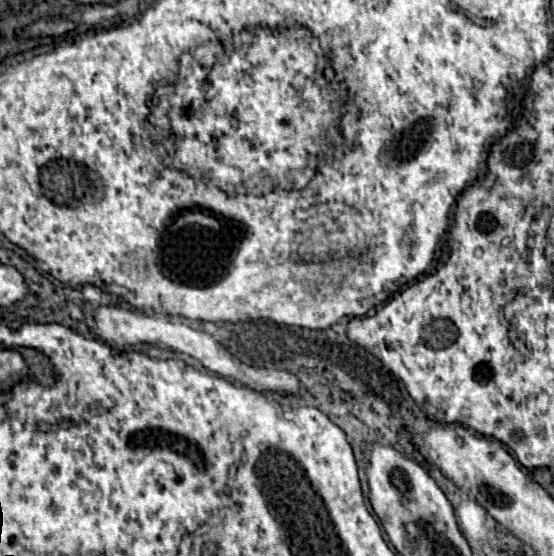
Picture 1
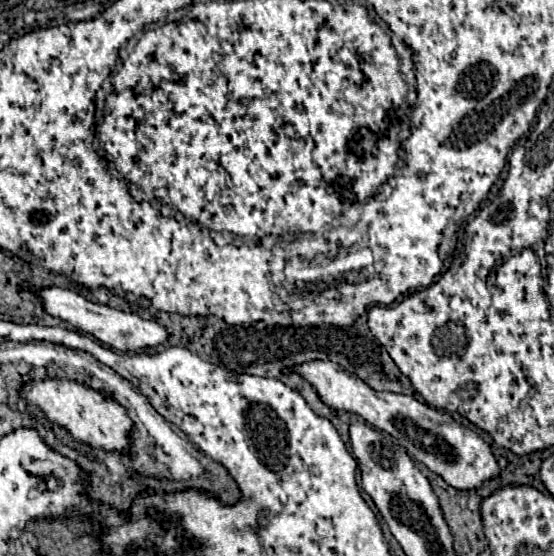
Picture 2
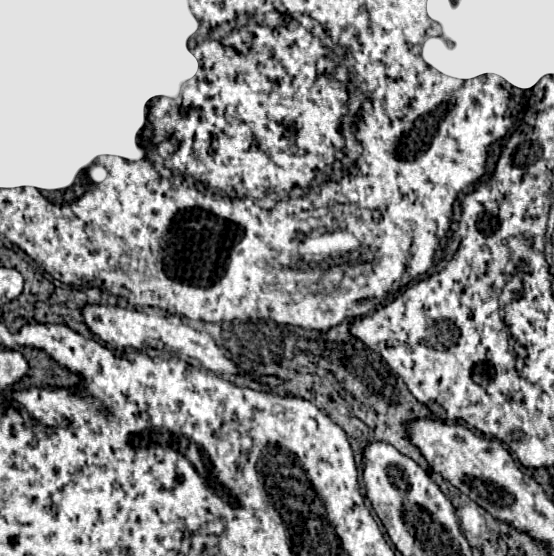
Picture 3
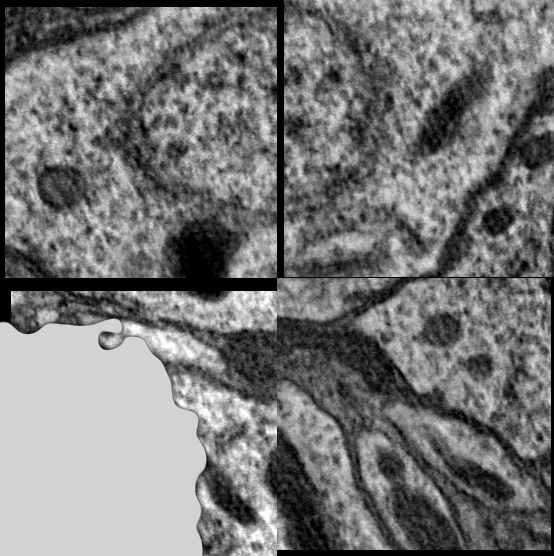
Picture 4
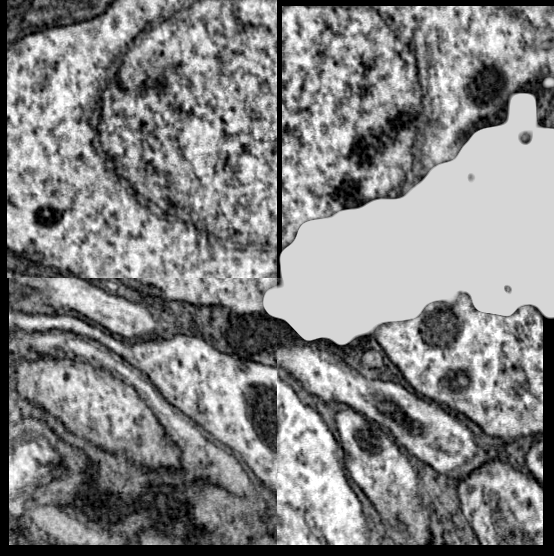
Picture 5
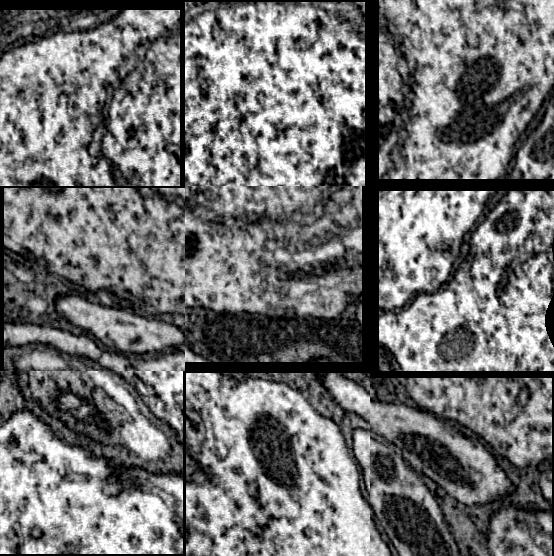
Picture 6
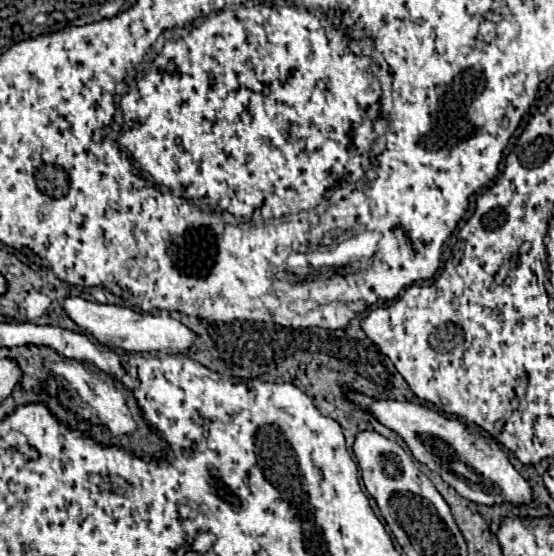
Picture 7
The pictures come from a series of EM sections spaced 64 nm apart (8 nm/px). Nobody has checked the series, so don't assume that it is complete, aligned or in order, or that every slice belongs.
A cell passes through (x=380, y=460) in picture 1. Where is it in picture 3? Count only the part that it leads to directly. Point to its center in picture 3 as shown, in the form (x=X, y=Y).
(x=423, y=525)

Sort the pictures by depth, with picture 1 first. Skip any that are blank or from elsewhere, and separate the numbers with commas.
1, 3, 4, 7, 6, 2, 5

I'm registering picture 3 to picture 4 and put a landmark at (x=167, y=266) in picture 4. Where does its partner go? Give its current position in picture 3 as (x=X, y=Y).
(x=163, y=260)

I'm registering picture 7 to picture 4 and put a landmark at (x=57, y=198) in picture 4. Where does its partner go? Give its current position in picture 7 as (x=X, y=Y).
(x=53, y=192)

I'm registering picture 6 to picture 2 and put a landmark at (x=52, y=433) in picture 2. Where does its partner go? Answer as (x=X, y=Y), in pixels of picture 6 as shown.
(x=50, y=431)

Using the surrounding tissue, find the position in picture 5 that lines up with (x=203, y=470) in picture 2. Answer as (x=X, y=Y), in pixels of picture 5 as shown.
(x=212, y=459)

